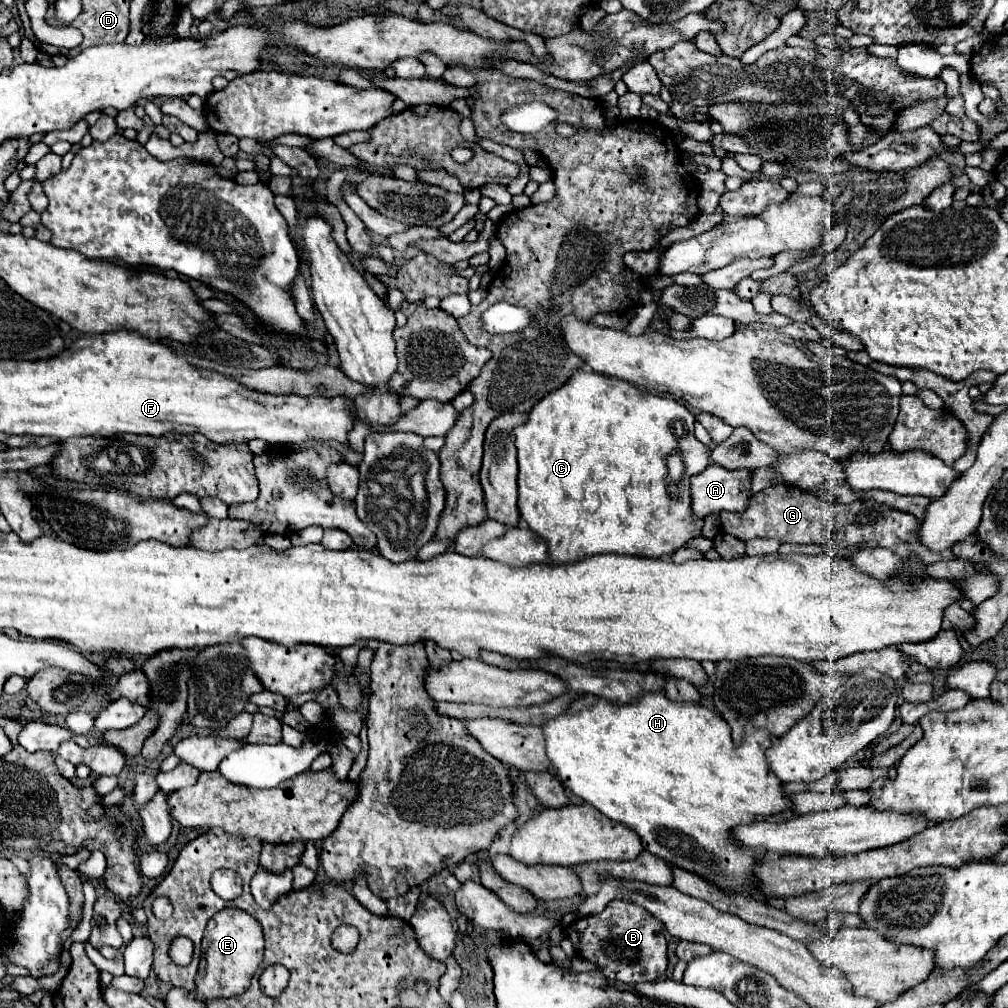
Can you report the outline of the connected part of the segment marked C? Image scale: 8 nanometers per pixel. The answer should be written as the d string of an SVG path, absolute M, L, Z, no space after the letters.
M579 371L579 375L575 375L575 379L571 379L571 383L567 383L567 387L559 387L559 391L553 391L551 395L543 397L533 407L533 411L529 413L529 421L515 429L515 435L517 435L515 445L517 445L517 459L519 459L519 477L517 477L519 499L517 499L517 507L519 507L519 513L521 513L523 521L529 525L529 529L533 533L537 533L541 539L545 539L547 555L551 557L549 561L551 563L575 563L583 557L599 555L599 553L627 553L627 555L635 555L635 557L659 559L659 557L665 557L665 555L673 555L689 539L699 537L701 527L703 527L703 519L699 519L691 513L689 479L691 479L691 475L701 473L709 465L711 449L707 449L693 435L693 425L695 425L695 417L681 403L677 403L669 397L659 397L659 395L651 395L651 393L631 397L627 383L621 383L615 377L603 377L599 373Z

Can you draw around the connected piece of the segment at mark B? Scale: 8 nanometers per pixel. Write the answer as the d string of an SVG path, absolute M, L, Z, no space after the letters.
M615 899L599 915L579 917L567 927L567 931L577 931L573 935L575 949L581 957L601 967L601 973L621 985L637 985L645 981L657 981L667 969L667 941L663 935L663 923L651 919L641 907Z

